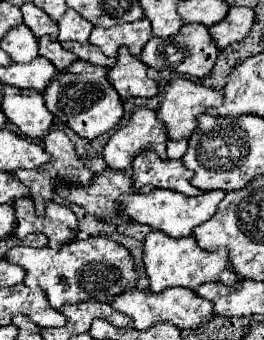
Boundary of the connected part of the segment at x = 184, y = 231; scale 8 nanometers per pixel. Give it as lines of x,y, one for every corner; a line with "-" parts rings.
152,190
150,194
122,196
118,204
120,204
120,210
124,210
124,214
130,216
132,220
152,226
154,230
162,230
164,234
168,234
172,238
180,238
180,236
192,236
192,230
196,226
210,220
218,208
218,202
224,196
226,196
226,192
222,192
222,190
210,190
196,198
188,198
174,190

